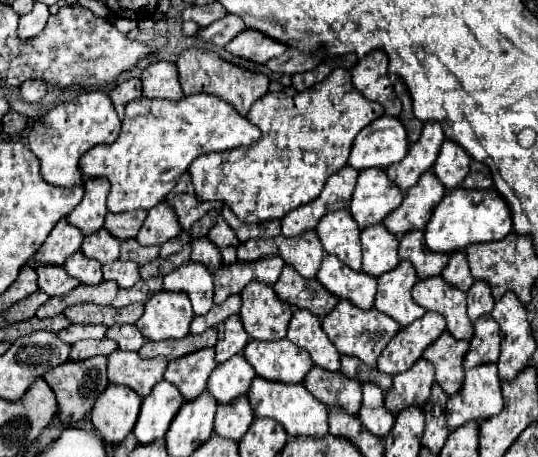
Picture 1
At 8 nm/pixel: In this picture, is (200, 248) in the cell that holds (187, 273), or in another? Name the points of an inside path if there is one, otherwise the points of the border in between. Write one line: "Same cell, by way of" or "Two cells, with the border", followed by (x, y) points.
Two cells, with the border (190, 261), (199, 262), (200, 264), (203, 264), (208, 269), (208, 272), (211, 272), (214, 275)

